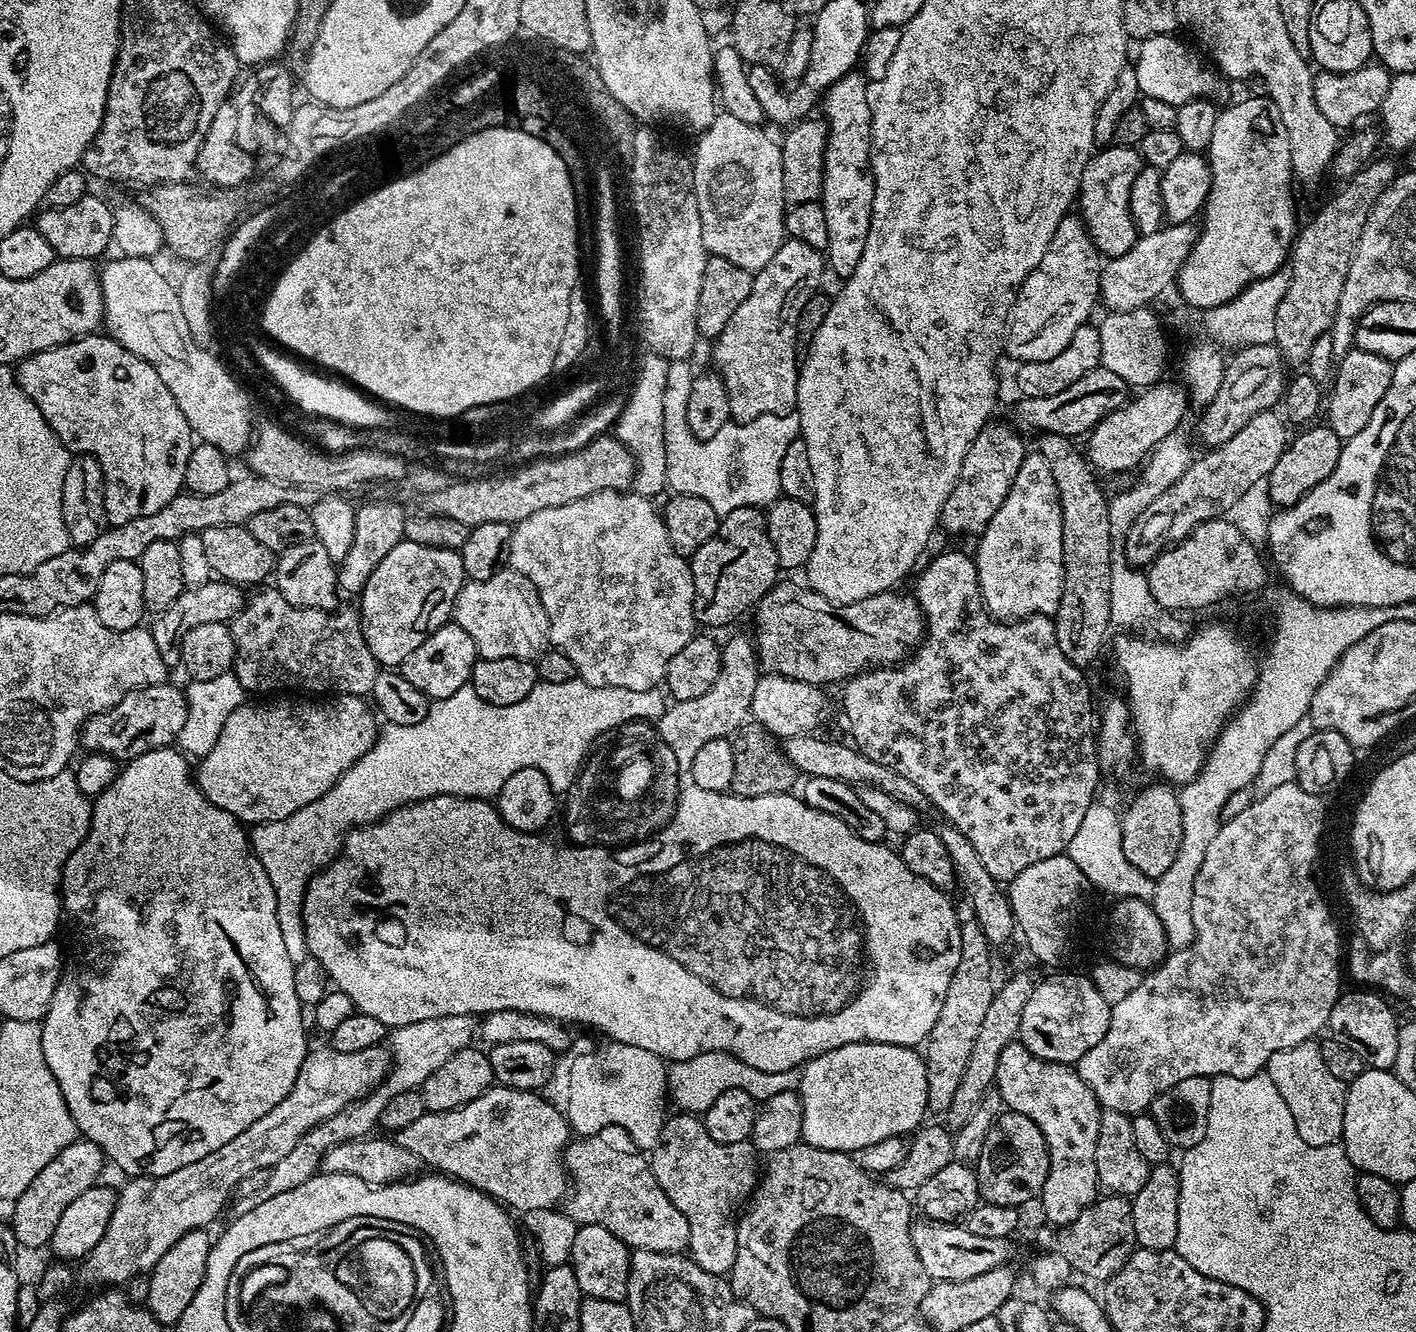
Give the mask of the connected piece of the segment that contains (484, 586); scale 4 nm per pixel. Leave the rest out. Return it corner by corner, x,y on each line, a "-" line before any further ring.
511,566
501,567
499,572
485,580
468,580
463,584
452,607
451,619
474,638
476,655
482,660
522,658
535,661
550,648
548,619
542,598
534,582
518,574

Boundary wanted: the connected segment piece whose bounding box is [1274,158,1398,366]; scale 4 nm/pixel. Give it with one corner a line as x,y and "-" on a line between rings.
1371,159
1360,172
1346,180
1345,188
1317,214
1316,220
1299,229
1290,256
1289,289
1278,303
1275,315
1274,343
1284,355
1285,365
1307,365
1314,342
1331,333
1338,298
1342,298
1342,286
1346,286
1346,274
1358,238
1362,238
1366,218
1370,218
1370,210
1374,210
1374,202
1378,202
1382,190
1397,175
1398,168
1390,161

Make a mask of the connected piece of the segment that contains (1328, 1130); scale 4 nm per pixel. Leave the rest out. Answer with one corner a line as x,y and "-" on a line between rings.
1315,1039
1302,1042
1298,1046
1290,1046
1290,1050
1278,1050
1268,1060
1266,1071
1274,1086
1278,1086
1278,1094
1282,1094
1286,1106
1290,1106
1290,1114
1294,1118
1294,1126
1298,1126
1302,1142
1310,1146
1326,1146
1337,1143
1343,1137
1346,1085
1338,1078
1334,1078
1334,1074
1330,1074
1330,1069
1322,1058
1320,1045

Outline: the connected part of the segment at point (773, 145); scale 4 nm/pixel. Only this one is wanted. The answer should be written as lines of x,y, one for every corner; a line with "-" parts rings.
727,114
717,115
712,124
699,133
696,156
692,160
692,185
696,191
698,214
702,220
702,242
709,256
726,258
734,266
753,274
760,272
786,239
782,190
782,154
779,143
764,133
763,127
747,124

